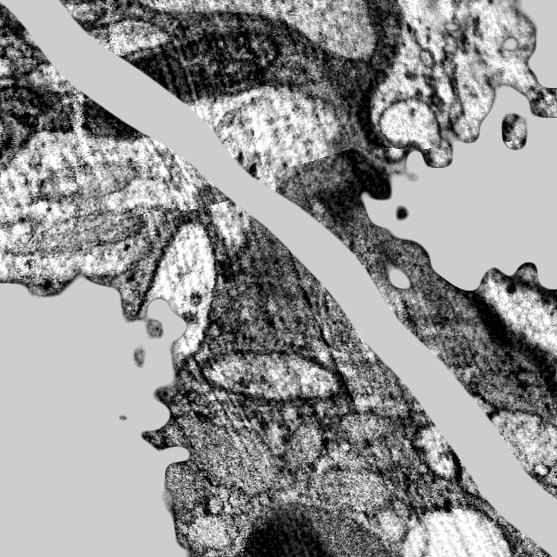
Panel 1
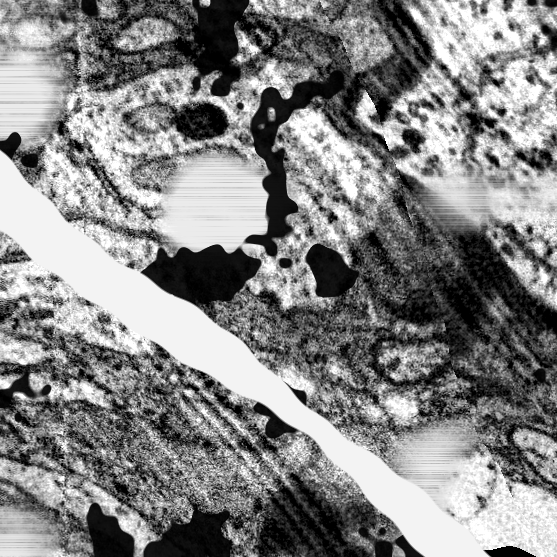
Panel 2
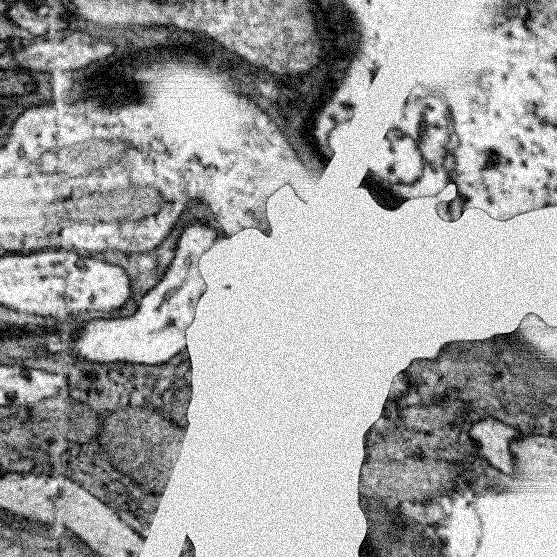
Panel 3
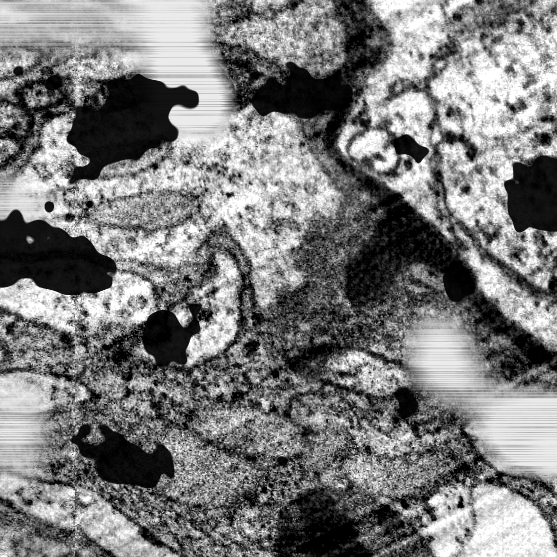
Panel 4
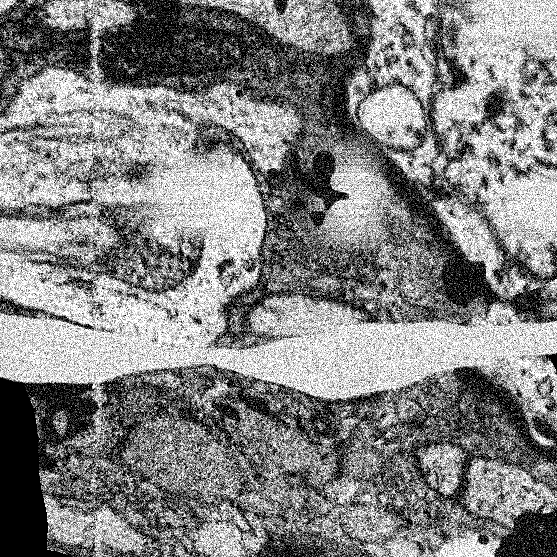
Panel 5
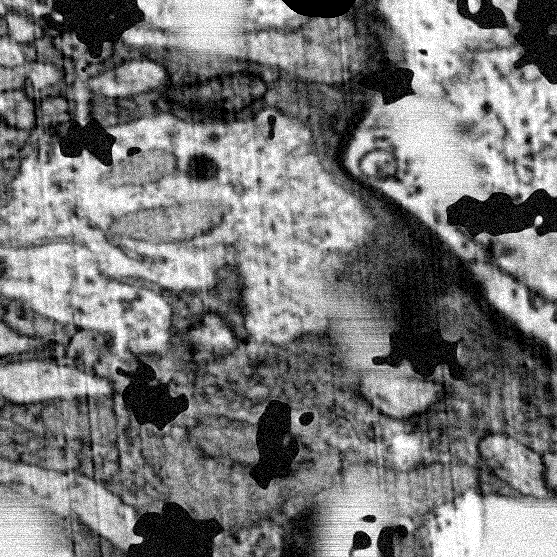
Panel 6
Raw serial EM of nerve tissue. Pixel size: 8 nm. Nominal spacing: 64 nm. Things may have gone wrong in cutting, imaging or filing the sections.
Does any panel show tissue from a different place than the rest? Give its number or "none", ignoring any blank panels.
none

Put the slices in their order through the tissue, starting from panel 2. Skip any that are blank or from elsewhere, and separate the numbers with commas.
2, 6, 4, 3, 1, 5

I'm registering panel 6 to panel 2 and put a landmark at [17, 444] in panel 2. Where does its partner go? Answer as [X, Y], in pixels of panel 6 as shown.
[23, 447]

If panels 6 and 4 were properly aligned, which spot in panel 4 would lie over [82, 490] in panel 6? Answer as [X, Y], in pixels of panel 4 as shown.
[86, 503]

